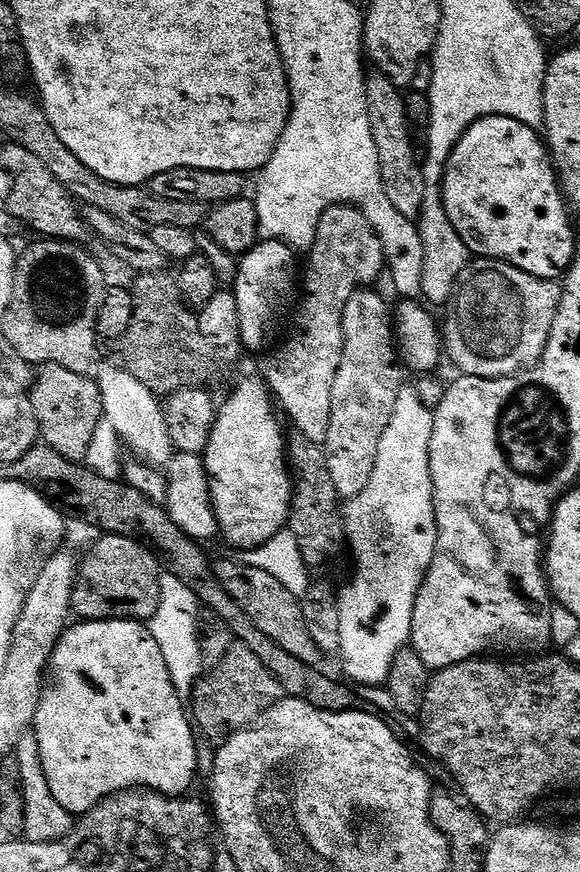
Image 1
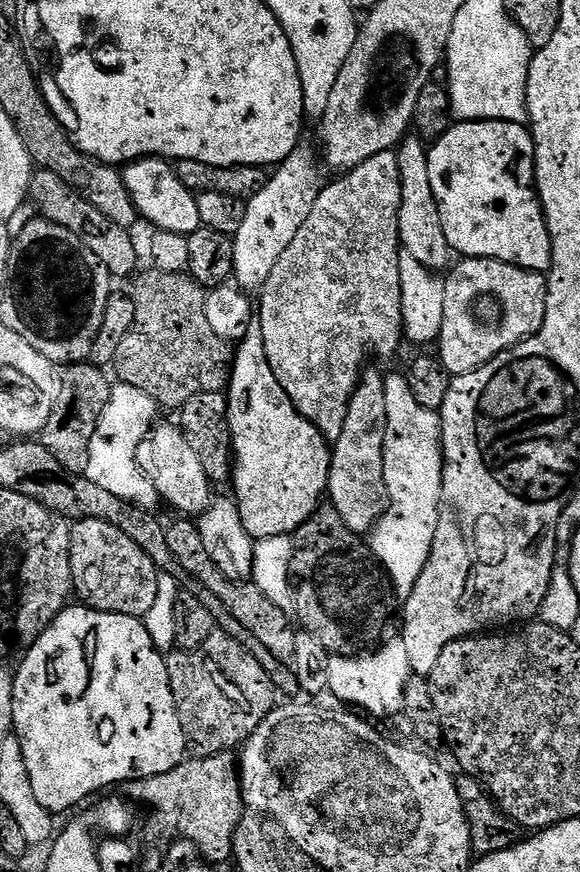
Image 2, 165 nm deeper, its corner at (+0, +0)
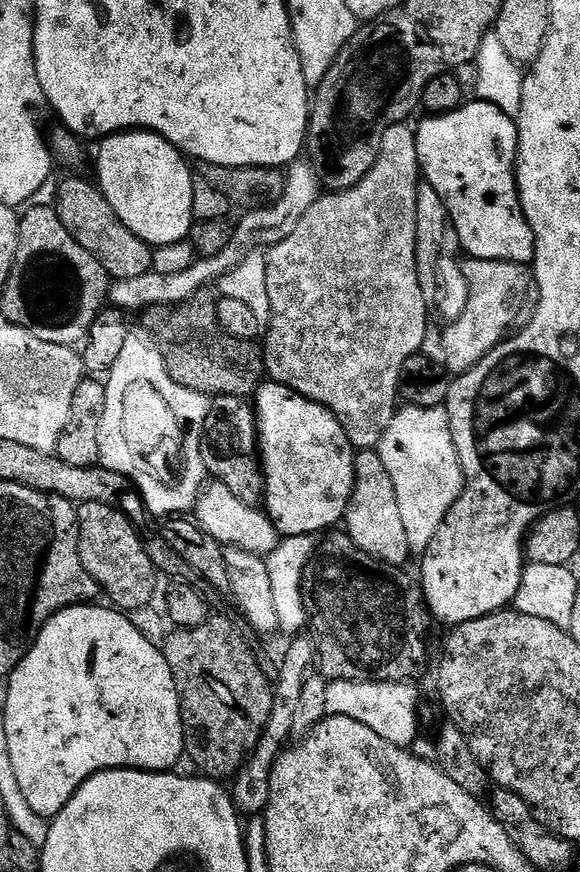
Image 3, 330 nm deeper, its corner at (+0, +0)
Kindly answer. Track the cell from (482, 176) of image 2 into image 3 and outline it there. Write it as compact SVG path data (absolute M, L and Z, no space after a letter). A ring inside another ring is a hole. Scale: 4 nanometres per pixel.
M476 98L471 102L464 103L461 108L453 112L447 112L444 116L429 115L428 120L424 120L420 124L420 128L415 129L416 145L418 146L418 162L423 179L430 186L434 186L434 190L438 190L438 198L442 198L442 202L446 202L446 210L450 210L450 218L456 227L456 239L459 247L465 248L467 255L473 260L508 260L512 264L531 265L536 258L536 243L534 242L534 234L530 230L530 222L526 222L526 214L520 205L520 192L516 189L516 151L518 150L518 134L520 129L517 121L513 117L502 114L502 110L498 110L498 106L488 104L485 100Z

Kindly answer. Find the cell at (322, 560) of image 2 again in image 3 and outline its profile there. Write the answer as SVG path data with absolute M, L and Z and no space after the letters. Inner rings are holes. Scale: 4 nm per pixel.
M333 531L319 541L316 555L312 557L312 561L308 563L308 569L304 572L304 605L308 611L310 632L311 628L313 632L311 635L318 645L318 672L325 680L329 682L333 680L373 680L387 684L419 681L419 676L428 668L428 635L432 632L434 621L432 613L428 611L428 604L424 601L423 587L415 579L412 581L406 573L407 571L404 570L386 570L385 565L380 561L363 552L358 546L354 546L354 542L343 531Z

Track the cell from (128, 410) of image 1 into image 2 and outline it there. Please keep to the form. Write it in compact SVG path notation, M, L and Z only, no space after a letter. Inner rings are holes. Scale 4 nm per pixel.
M157 423L151 429L150 444L152 442L152 468L150 467L150 477L161 501L167 503L172 508L177 508L177 513L188 518L199 517L212 504L214 499L214 485L208 479L206 470L202 470L202 462L198 459L198 454L190 447L190 442L186 442L183 432L175 423Z

